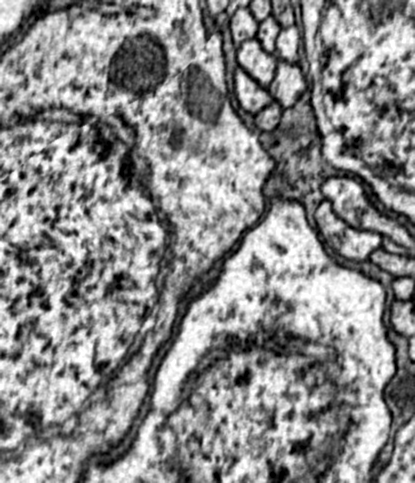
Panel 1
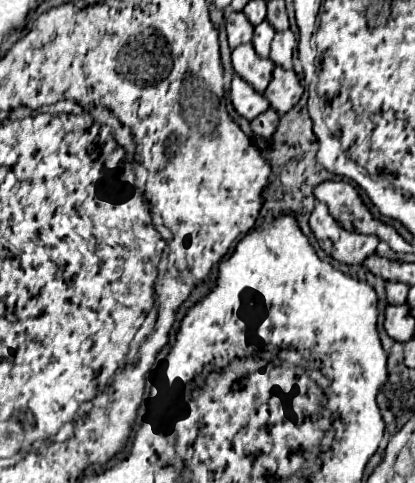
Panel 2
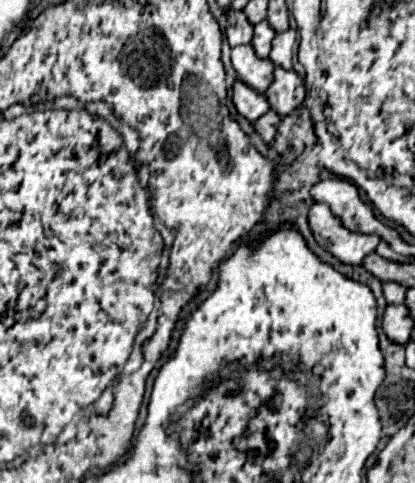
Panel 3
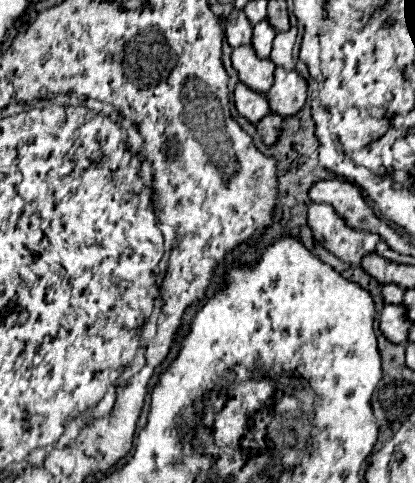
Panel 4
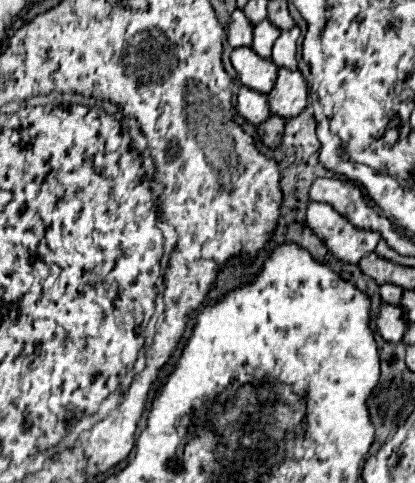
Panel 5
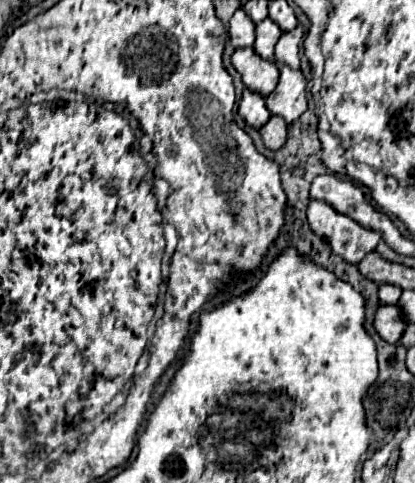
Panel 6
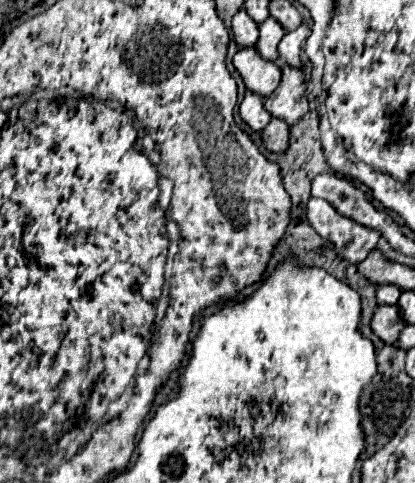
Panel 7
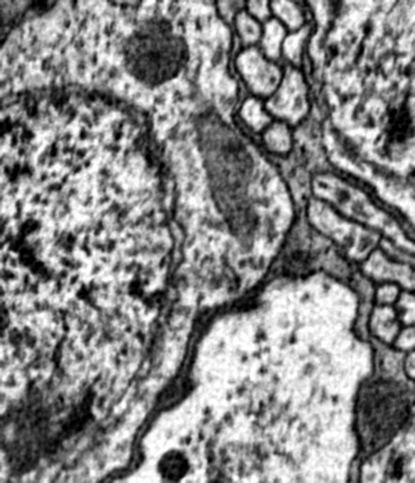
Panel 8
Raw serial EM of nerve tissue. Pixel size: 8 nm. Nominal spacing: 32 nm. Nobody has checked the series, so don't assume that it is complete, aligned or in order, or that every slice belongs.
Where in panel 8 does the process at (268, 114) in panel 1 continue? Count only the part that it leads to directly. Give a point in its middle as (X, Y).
(277, 138)

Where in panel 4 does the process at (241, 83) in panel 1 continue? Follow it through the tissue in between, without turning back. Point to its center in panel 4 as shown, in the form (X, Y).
(252, 105)

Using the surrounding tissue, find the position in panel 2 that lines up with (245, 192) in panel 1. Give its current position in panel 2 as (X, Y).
(240, 196)

